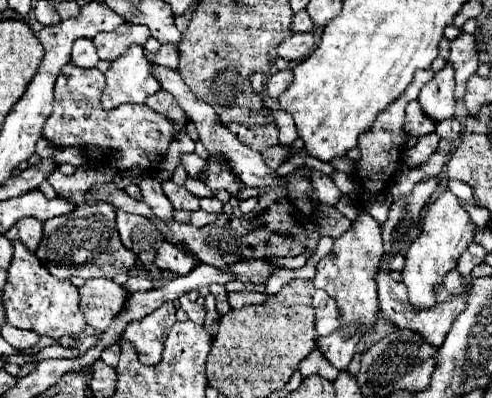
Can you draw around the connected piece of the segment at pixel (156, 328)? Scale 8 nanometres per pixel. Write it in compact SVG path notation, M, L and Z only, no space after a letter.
M169 301L155 309L153 313L149 313L147 317L131 323L125 329L123 339L135 347L139 361L143 365L157 365L161 361L165 335L169 333L169 327L173 327L173 323L175 323L175 305Z

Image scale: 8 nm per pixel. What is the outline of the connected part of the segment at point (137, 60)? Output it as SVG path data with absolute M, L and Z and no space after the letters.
M129 47L125 55L111 61L105 73L107 87L101 95L101 105L105 109L115 109L123 103L145 103L145 99L161 89L153 73L149 71L149 61L143 47Z

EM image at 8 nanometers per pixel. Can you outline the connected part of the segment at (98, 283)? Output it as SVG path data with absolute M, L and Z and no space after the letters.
M87 279L83 287L79 287L81 295L81 313L97 331L107 331L111 319L119 313L127 299L127 291L113 283L111 279Z

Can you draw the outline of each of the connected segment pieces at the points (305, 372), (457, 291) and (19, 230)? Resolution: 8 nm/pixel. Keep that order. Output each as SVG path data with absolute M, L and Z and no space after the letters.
M315 349L305 361L301 361L299 373L301 373L303 379L309 377L309 375L321 375L327 381L335 381L337 375L339 375L339 371L335 367L331 367L331 363L323 357L323 353L319 349Z
M455 269L455 271L451 271L451 273L445 277L445 283L443 283L443 285L445 285L445 289L447 289L449 293L453 293L453 295L461 295L465 281L463 281L461 273Z
M21 219L5 233L5 237L9 241L21 241L29 251L35 251L41 243L41 227L43 223L39 219Z

